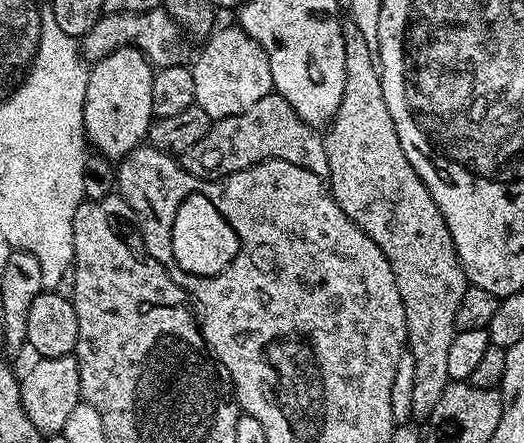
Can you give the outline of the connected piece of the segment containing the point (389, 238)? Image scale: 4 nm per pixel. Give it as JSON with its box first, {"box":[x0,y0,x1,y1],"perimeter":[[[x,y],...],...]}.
{"box":[324,22,468,421],"perimeter":[[[343,22],[342,36],[346,74],[344,97],[341,98],[340,109],[330,121],[324,135],[330,170],[328,190],[340,205],[340,209],[344,209],[346,216],[368,237],[372,237],[372,241],[380,245],[384,257],[388,257],[388,265],[396,277],[396,289],[400,289],[400,297],[404,301],[408,354],[412,357],[416,369],[412,376],[412,416],[415,420],[426,421],[429,420],[432,409],[436,409],[440,397],[444,397],[444,389],[452,382],[448,377],[448,353],[452,353],[456,346],[456,309],[464,297],[468,280],[462,262],[458,260],[452,233],[432,193],[426,188],[408,157],[404,157],[404,149],[400,145],[392,113],[388,113],[388,105],[384,101],[382,73],[376,54],[370,50],[355,23]]]}

